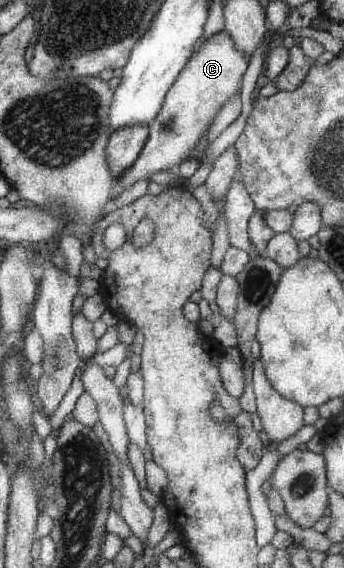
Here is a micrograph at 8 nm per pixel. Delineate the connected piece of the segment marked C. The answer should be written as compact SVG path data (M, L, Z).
M225 30L210 35L200 43L179 72L178 78L166 91L159 111L148 125L148 136L138 156L115 179L122 191L129 189L139 179L149 181L149 175L157 171L174 170L188 158L199 138L206 135L219 107L229 97L240 93L240 79L249 58L234 48L232 39Z

